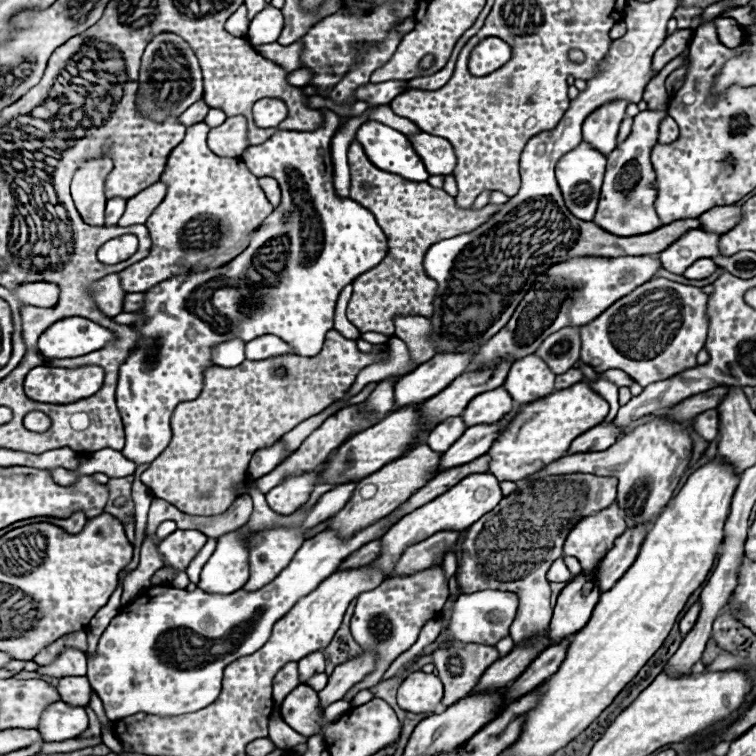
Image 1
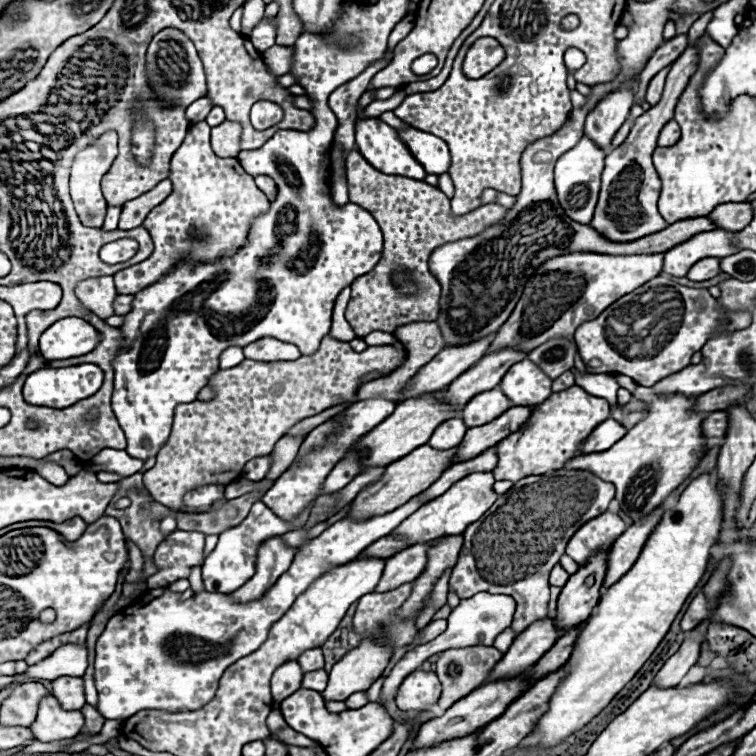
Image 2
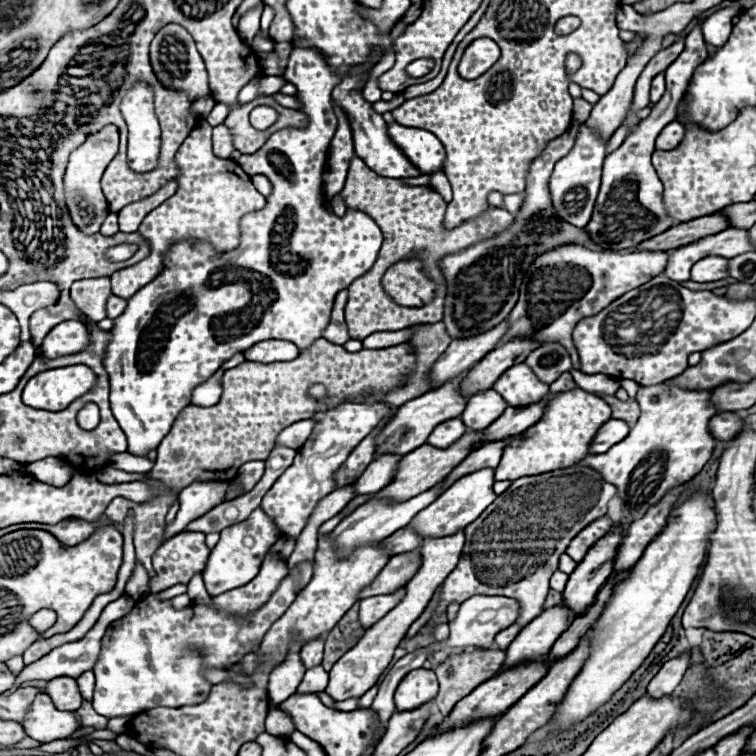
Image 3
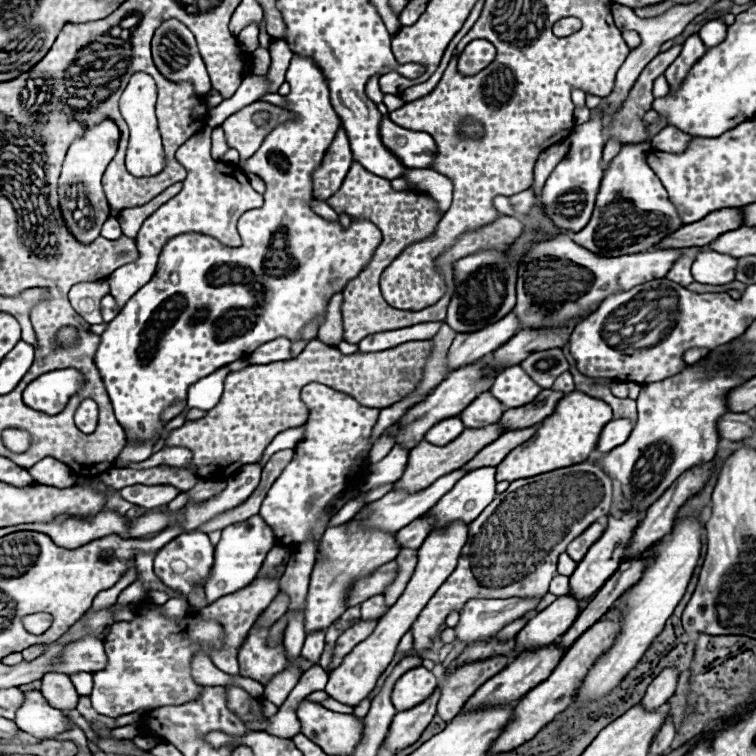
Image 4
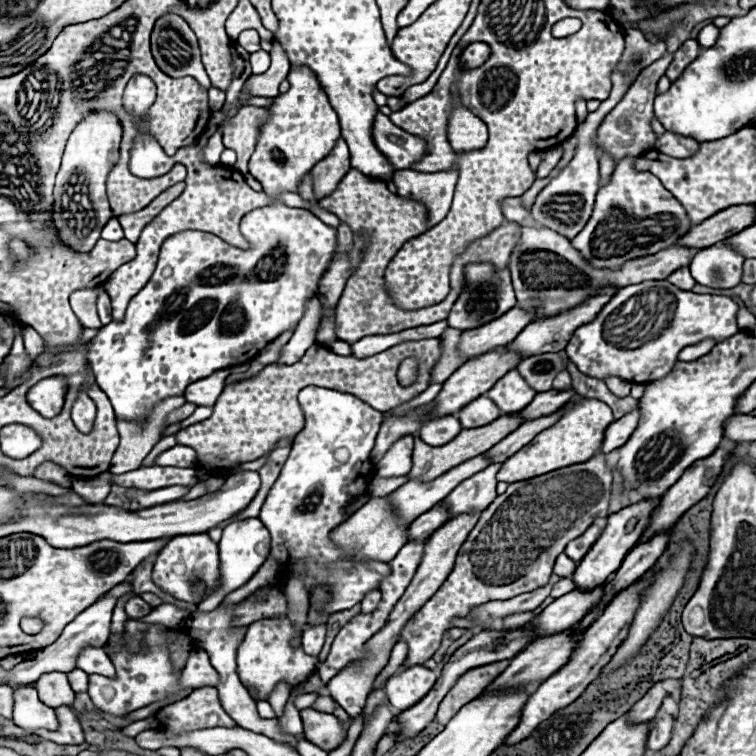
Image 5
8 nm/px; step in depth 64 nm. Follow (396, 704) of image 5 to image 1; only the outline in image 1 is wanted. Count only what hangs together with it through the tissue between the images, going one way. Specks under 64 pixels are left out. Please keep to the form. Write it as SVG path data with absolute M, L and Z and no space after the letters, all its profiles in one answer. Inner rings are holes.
M412 672L398 688L398 706L412 714L432 714L442 702L442 682L434 674Z

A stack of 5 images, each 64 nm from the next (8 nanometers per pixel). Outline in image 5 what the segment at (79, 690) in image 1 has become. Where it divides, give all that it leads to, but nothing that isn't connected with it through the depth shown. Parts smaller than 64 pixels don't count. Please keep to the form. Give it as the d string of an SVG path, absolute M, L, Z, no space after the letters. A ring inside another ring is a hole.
M48 672L46 676L40 676L36 690L40 694L40 700L52 708L72 706L74 702L74 690L70 688L64 672Z

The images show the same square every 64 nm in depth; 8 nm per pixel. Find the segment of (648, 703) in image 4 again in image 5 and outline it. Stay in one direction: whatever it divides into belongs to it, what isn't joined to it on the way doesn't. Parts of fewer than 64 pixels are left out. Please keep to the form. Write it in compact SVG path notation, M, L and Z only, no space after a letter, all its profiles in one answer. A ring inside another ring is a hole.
M660 680L658 684L654 684L652 688L650 688L650 692L646 692L646 696L642 698L642 700L638 700L636 704L634 704L634 708L628 712L630 714L630 720L634 720L634 722L646 722L646 720L650 720L650 718L654 718L656 716L656 712L658 712L658 708L662 706L662 700L668 696L668 692L664 690L664 680Z

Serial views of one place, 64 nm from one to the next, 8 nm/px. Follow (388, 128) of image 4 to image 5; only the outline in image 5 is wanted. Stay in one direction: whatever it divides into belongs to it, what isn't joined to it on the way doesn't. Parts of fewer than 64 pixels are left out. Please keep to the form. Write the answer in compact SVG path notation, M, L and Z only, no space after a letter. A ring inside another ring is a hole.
M378 112L376 116L372 136L378 150L386 154L386 158L394 164L396 170L410 168L412 164L426 156L426 140L404 132L402 128L392 124L390 118L384 116L382 112Z

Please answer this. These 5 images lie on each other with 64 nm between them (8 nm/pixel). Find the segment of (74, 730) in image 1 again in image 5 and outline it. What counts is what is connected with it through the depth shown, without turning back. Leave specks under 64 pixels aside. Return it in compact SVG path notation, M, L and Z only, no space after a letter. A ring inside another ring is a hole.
M30 686L14 692L14 724L34 734L36 730L58 730L58 718L54 708L40 702L38 692Z

